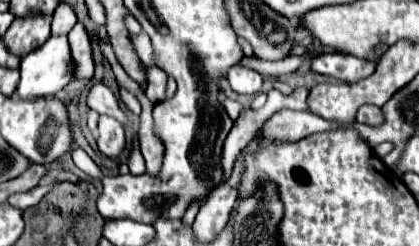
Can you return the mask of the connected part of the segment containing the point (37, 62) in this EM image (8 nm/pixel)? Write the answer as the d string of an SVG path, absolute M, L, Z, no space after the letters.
M50 36L46 44L30 52L20 62L20 98L46 98L60 92L74 74L66 36Z

